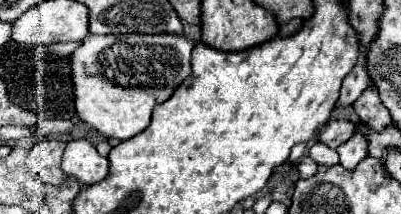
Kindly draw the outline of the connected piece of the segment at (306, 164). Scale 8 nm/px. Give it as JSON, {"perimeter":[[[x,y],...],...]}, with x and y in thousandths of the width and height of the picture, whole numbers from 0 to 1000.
{"perimeter":[[[756,734],[756,743],[751,743],[751,762],[746,762],[746,808],[751,808],[751,827],[756,827],[756,836],[761,836],[761,827],[771,836],[771,827],[791,799],[791,780],[796,780],[796,771],[791,771],[776,734]]]}

